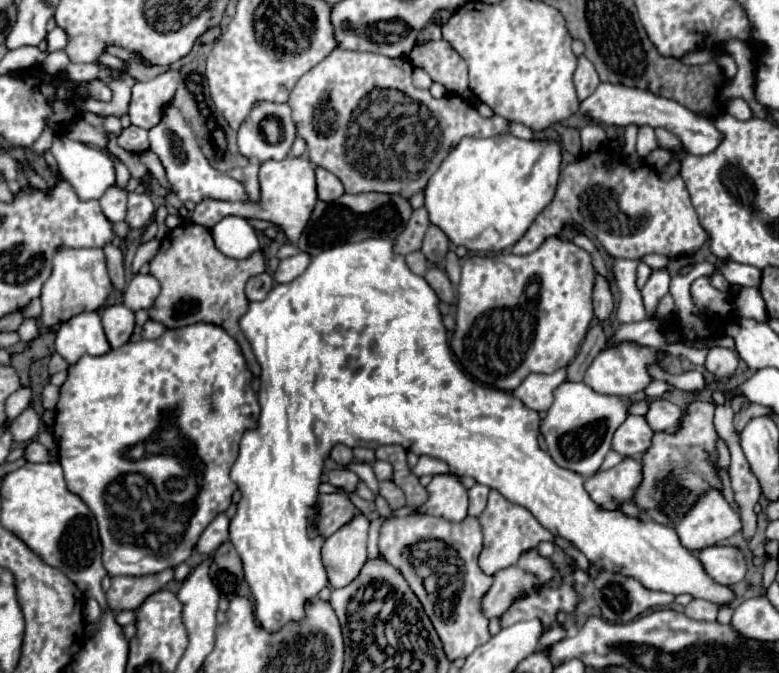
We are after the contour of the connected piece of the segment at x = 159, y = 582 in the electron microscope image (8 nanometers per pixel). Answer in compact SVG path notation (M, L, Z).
M165 570L151 576L115 576L111 580L111 588L107 592L109 610L135 610L149 594L167 586L173 578L173 570Z

